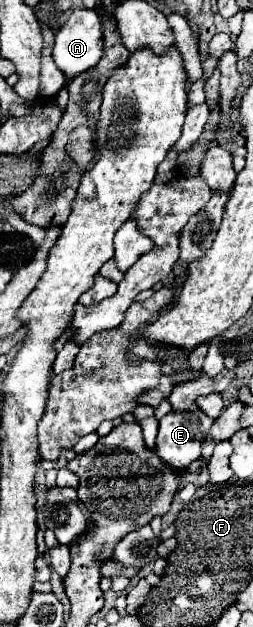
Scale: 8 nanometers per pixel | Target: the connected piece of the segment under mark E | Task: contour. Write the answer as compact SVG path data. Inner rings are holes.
M199 408L165 414L159 420L155 454L175 470L187 468L193 460L199 460L201 444L205 442L211 424L213 418Z

